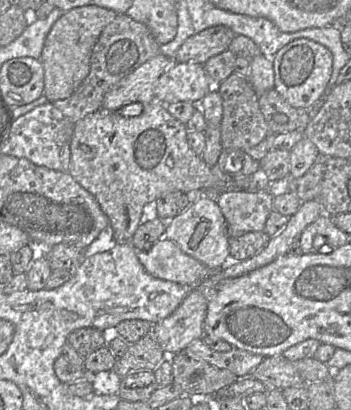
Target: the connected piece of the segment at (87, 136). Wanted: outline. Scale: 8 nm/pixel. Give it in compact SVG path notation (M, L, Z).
M156 98L151 103L137 103L137 104L130 104L126 107L127 110L133 109L136 110L137 107L141 109L143 107L143 111L139 115L134 116L123 116L118 110L110 110L101 107L97 111L88 114L83 119L79 120L74 124L73 135L70 144L71 150L71 159L68 173L89 193L91 193L97 200L101 210L108 218L108 227L113 232L113 237L117 244L121 244L124 242L131 241L131 238L136 231L137 227L141 223L141 216L143 207L155 201L158 197L162 194L171 192L171 191L181 191L187 194L197 194L200 191L204 190L221 190L225 189L225 185L234 180L229 178L227 174L221 172L216 165L215 166L208 166L201 156L195 154L188 145L187 142L187 133L188 130L184 123L180 122L176 118L174 118L165 108L165 104L168 103L161 103Z

